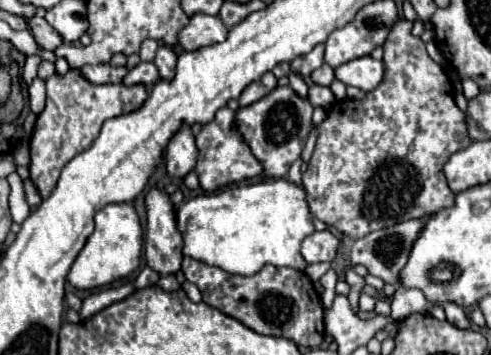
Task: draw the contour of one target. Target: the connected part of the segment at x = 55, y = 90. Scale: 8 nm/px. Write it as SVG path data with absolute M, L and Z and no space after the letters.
M71 69L67 75L53 75L47 79L47 105L39 113L35 131L31 137L31 181L35 183L41 197L49 197L53 193L61 169L77 155L89 149L89 145L97 139L101 125L111 119L139 109L147 99L145 85L125 87L117 85L93 85L81 77L79 71Z

